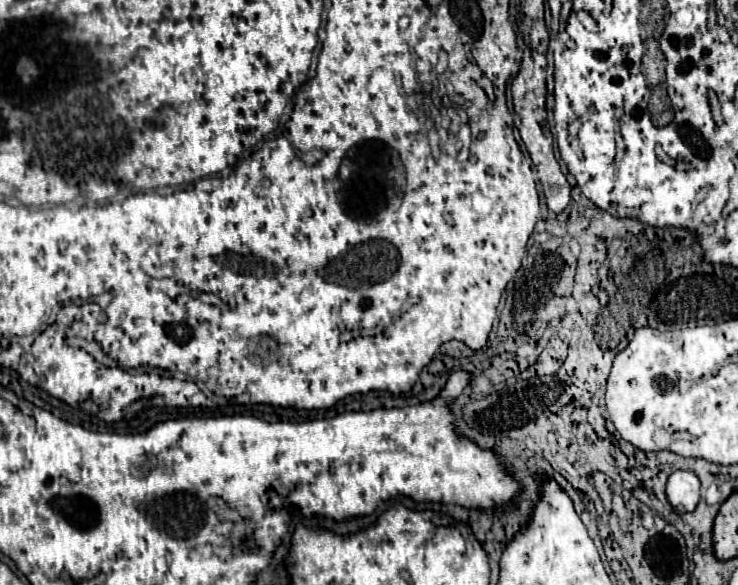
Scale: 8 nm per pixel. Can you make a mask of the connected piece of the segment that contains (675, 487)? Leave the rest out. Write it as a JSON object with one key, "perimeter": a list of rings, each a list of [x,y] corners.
{"perimeter":[[[674,471],[666,483],[666,497],[674,511],[694,511],[700,501],[700,479],[692,471]]]}

